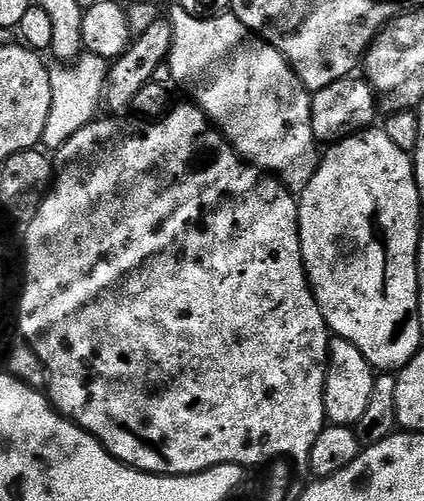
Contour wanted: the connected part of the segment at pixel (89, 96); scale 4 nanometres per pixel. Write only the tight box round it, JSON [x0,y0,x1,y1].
[41,52,107,152]

